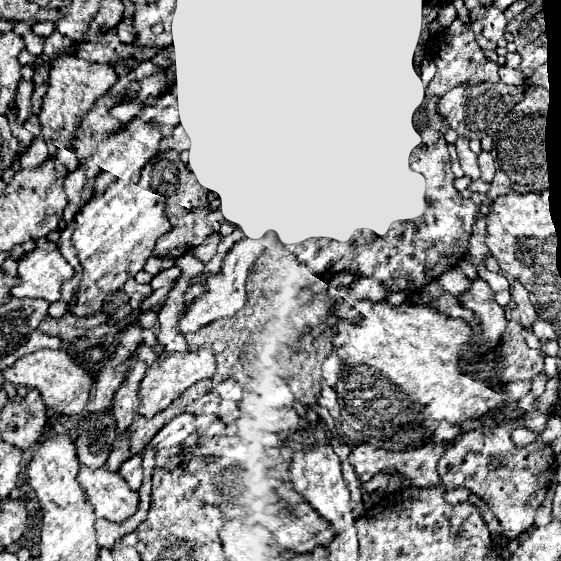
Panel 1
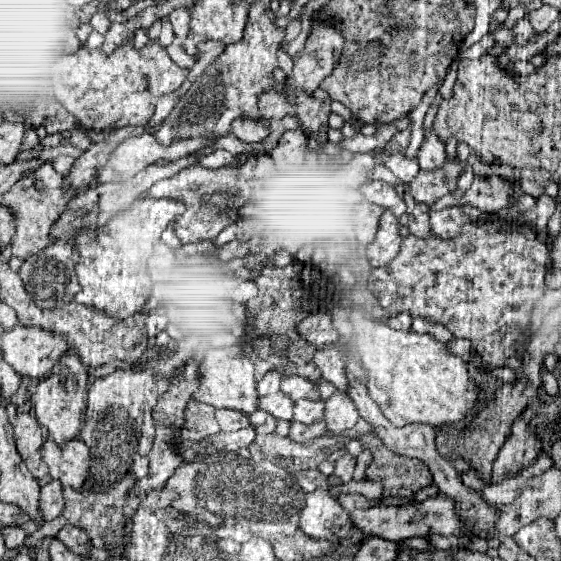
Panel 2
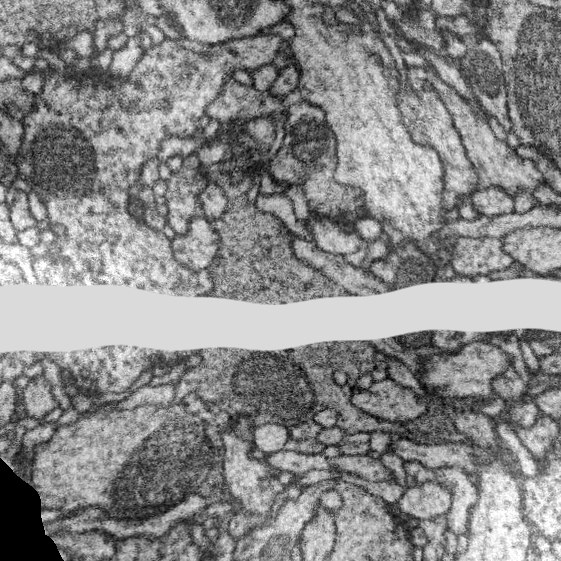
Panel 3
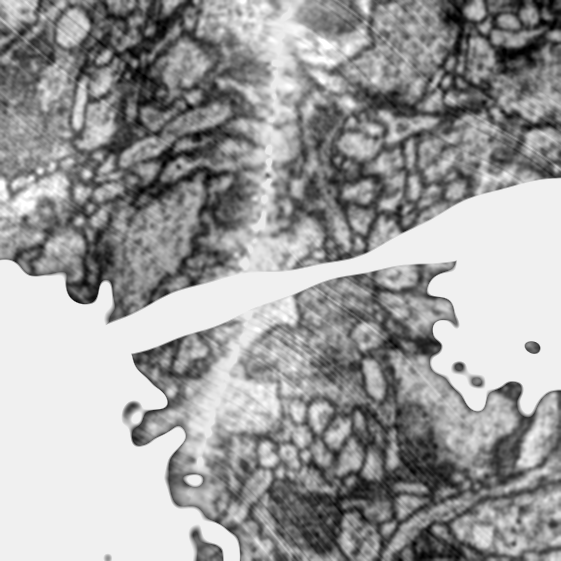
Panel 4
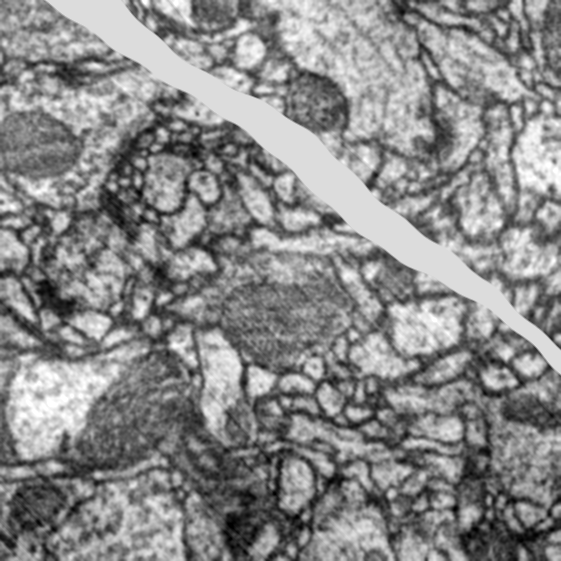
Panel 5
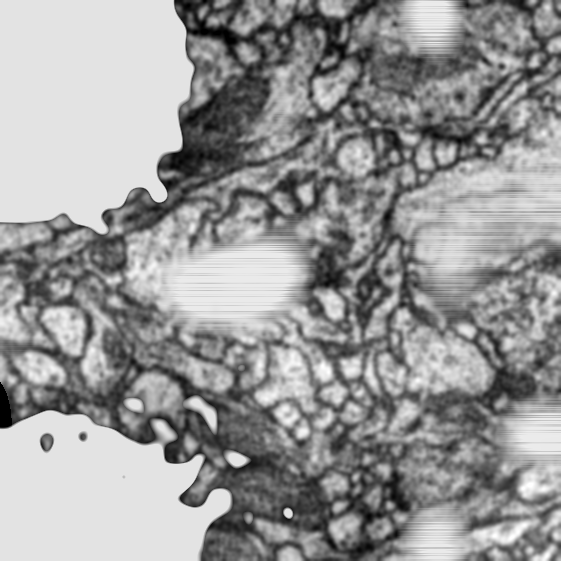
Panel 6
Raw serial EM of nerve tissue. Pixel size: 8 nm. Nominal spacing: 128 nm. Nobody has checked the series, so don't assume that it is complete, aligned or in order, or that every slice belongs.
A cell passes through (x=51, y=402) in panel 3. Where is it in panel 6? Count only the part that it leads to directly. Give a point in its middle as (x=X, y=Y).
(x=552, y=475)

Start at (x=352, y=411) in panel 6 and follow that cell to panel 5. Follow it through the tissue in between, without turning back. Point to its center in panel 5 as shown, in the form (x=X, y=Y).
(x=258, y=382)

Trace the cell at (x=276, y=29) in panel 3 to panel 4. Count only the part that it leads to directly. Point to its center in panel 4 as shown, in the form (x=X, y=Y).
(x=190, y=15)

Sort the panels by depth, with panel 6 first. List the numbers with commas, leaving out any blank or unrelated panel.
6, 2, 4, 1, 3, 5

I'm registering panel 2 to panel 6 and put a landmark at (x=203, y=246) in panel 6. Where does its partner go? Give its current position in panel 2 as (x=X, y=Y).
(x=158, y=252)

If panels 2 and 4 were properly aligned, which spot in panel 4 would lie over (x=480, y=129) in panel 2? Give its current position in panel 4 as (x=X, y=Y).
(x=497, y=96)

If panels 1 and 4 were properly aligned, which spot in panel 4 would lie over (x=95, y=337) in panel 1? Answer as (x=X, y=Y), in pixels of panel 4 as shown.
(x=146, y=367)

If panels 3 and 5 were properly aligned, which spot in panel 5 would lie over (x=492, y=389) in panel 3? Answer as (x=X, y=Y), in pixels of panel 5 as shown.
(x=472, y=345)

